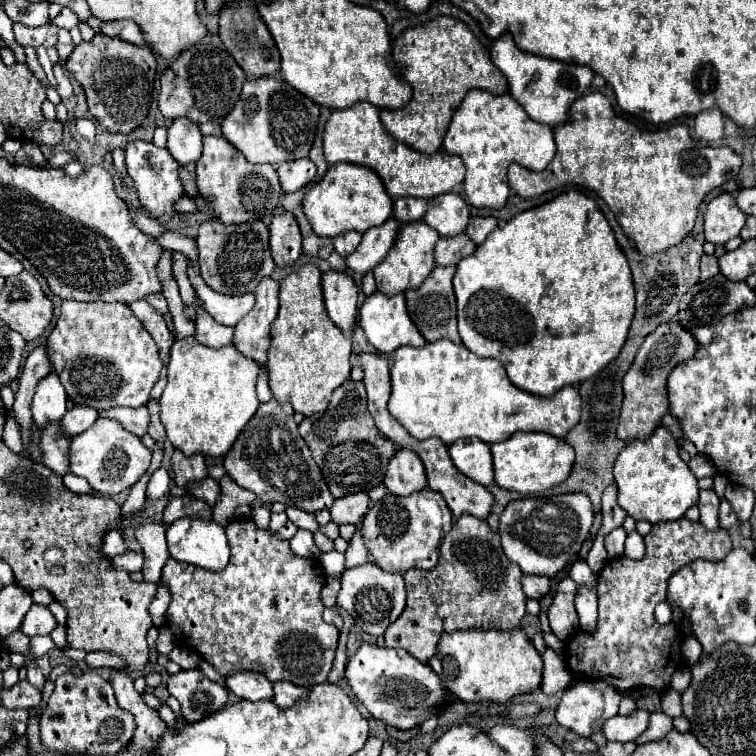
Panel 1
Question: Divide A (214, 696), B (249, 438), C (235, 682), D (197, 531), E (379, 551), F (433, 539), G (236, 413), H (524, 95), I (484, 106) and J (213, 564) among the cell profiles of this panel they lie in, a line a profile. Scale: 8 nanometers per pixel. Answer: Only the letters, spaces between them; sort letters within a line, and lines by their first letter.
A
B
C
D J
E F
G
H
I

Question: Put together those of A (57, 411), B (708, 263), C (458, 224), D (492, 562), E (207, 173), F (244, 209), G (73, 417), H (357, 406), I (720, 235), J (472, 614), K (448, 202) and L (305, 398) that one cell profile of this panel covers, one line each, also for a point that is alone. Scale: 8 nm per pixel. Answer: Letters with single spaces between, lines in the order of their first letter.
A
B
C K
D J
E F
G
H
I
L

